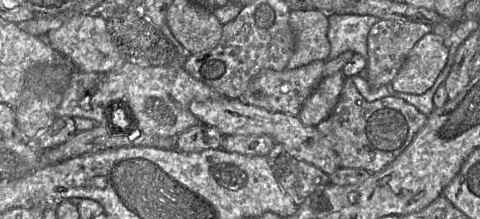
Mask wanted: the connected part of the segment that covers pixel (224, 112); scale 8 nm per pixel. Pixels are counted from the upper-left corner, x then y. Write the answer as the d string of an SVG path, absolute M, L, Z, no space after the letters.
M222 98L208 101L192 101L191 113L205 125L216 128L223 135L268 135L285 146L290 156L307 162L327 175L340 168L340 158L331 143L313 126L304 125L296 116L280 112L269 112L262 108L246 104L241 99Z

